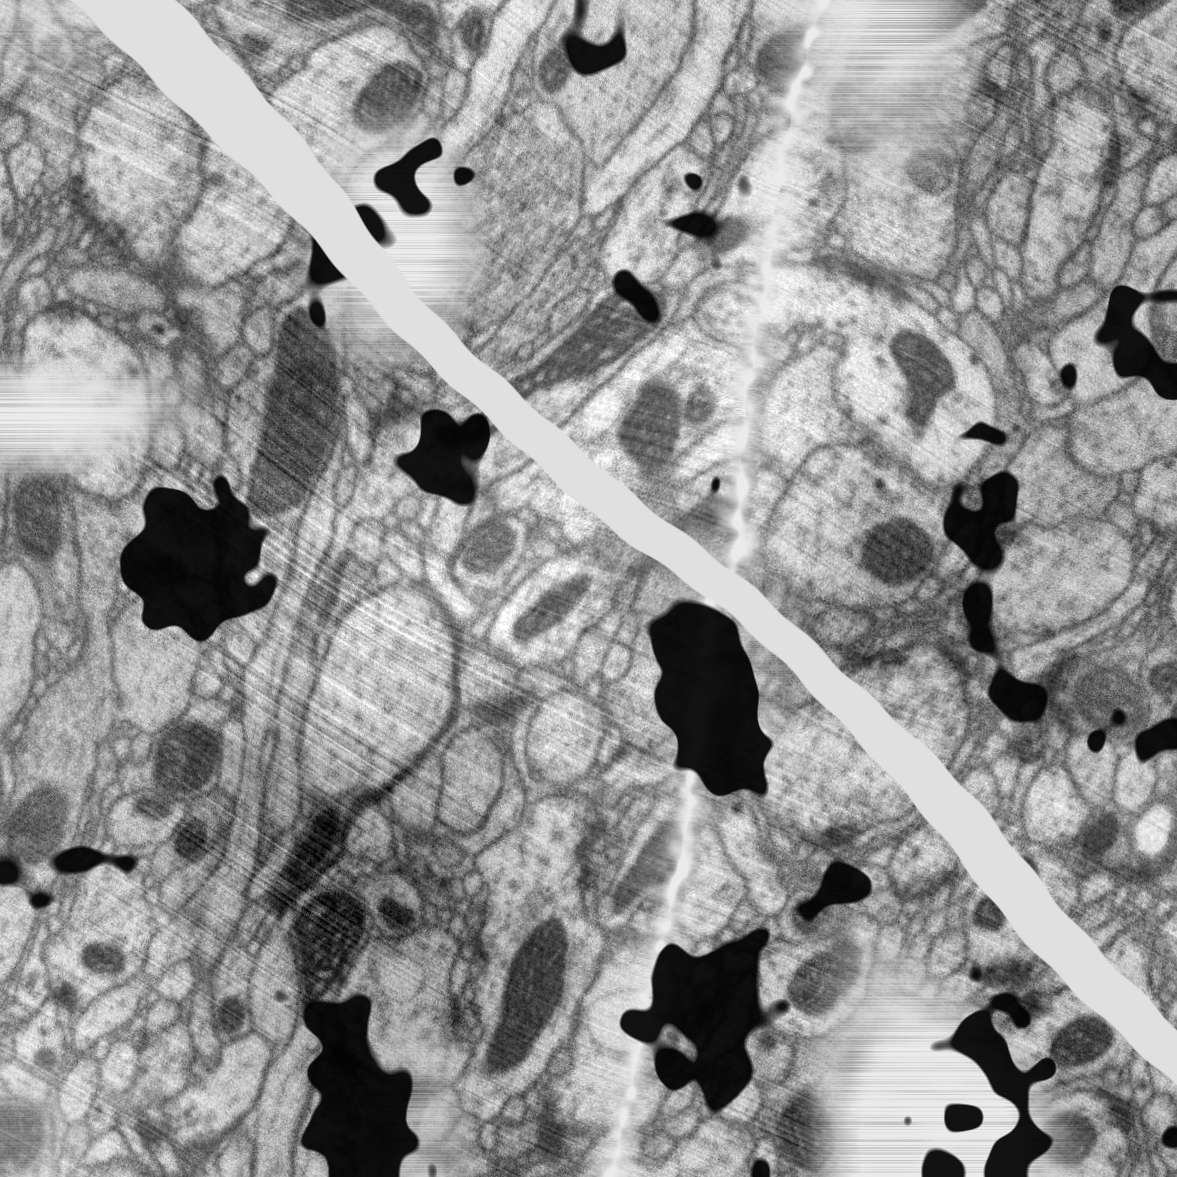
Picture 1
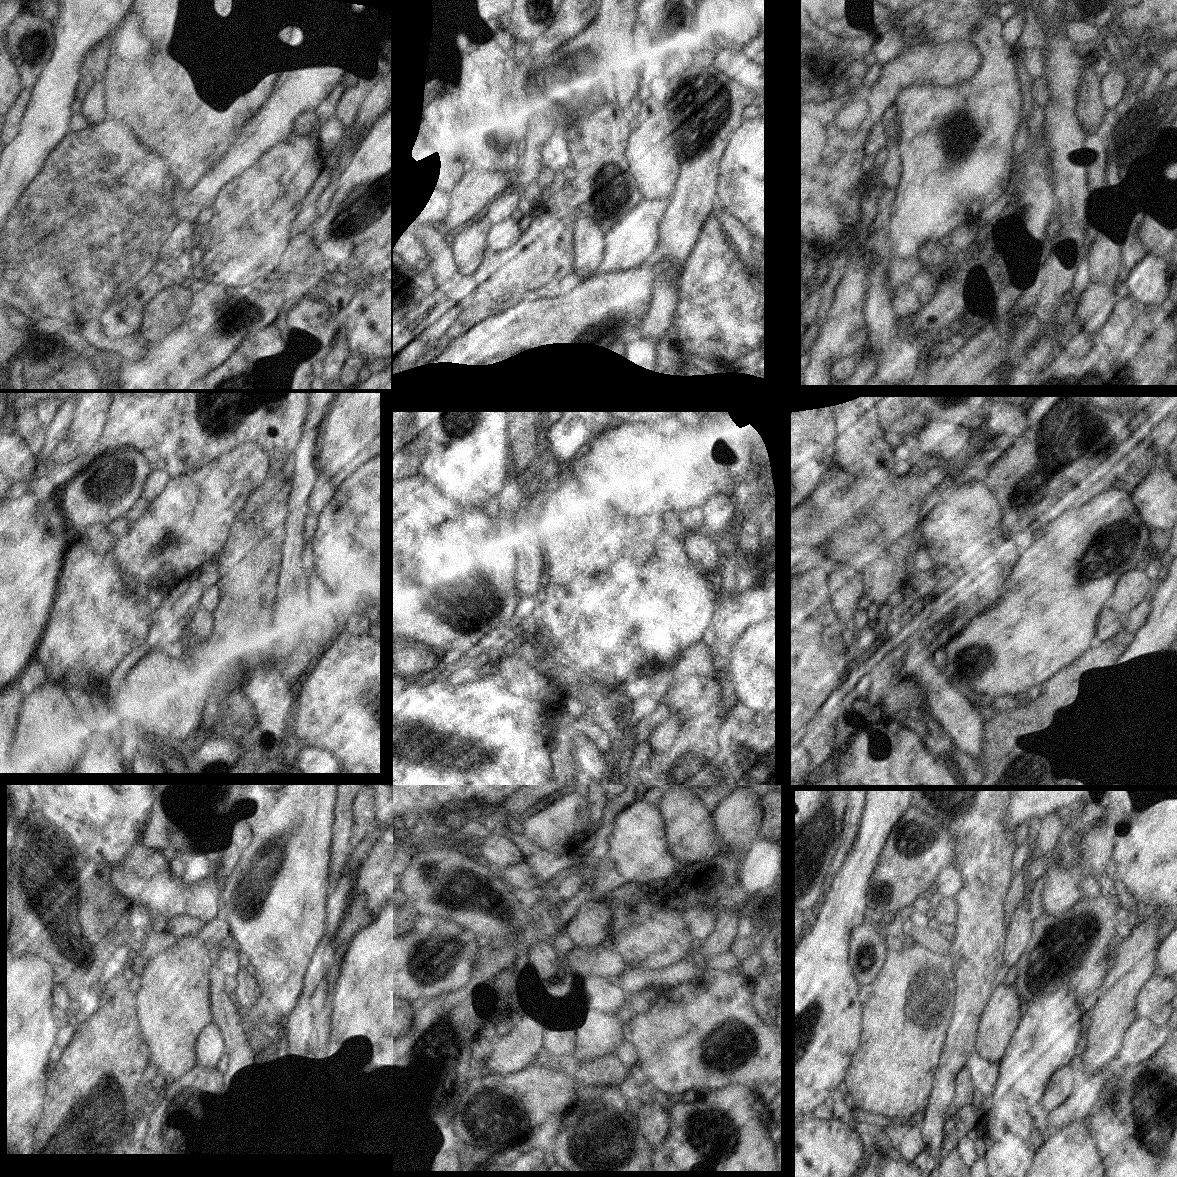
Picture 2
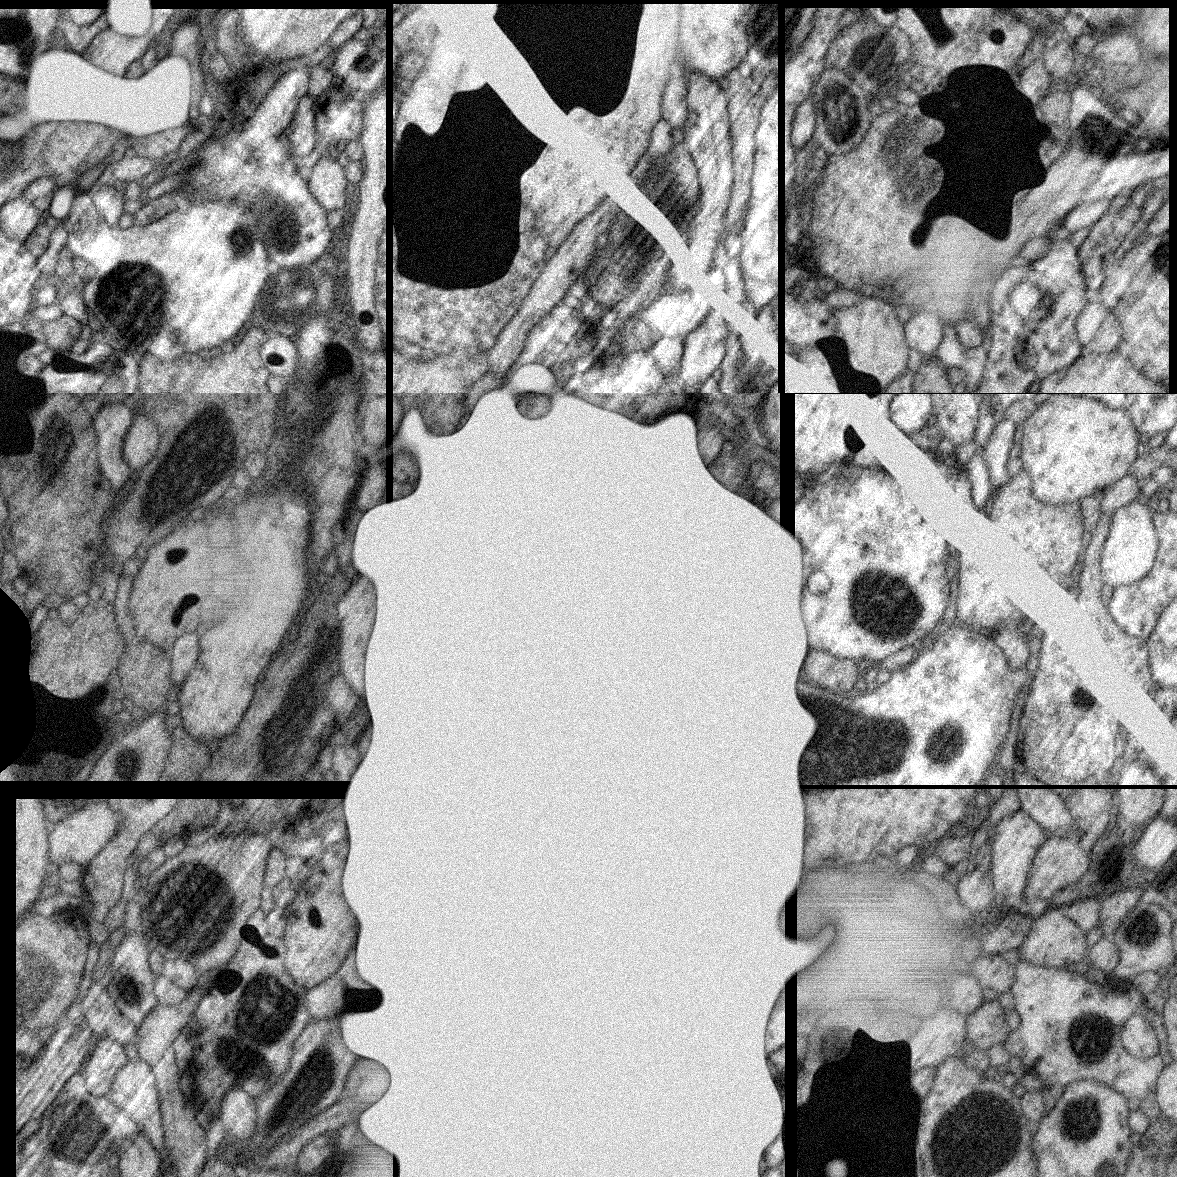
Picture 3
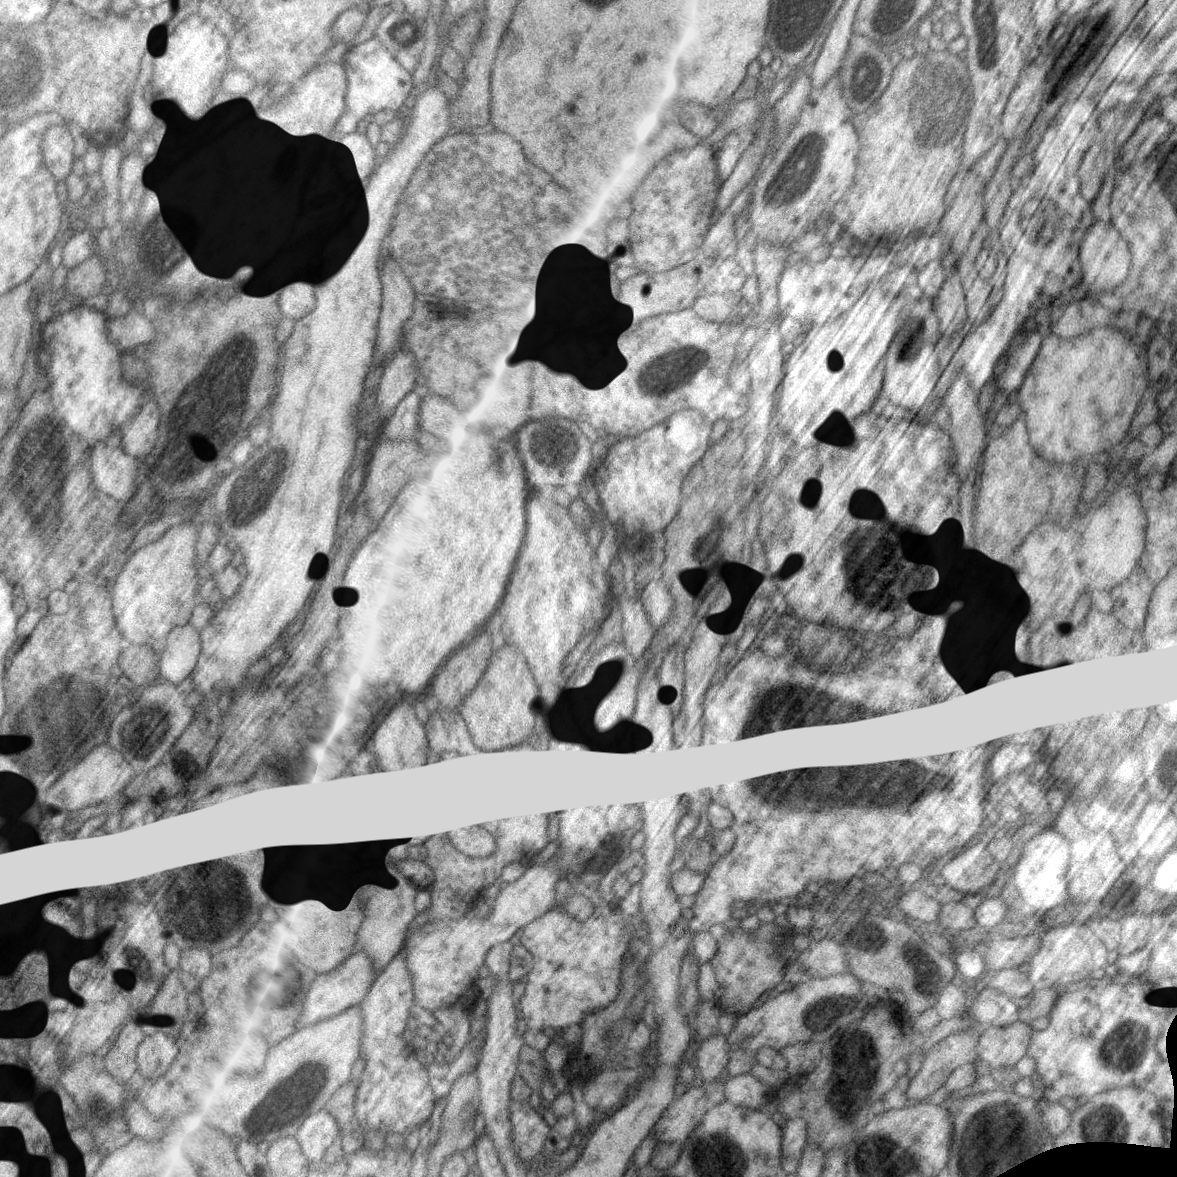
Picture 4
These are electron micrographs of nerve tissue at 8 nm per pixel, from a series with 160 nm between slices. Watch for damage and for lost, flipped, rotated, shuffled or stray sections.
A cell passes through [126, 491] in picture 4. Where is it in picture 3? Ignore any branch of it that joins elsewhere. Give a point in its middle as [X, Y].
[112, 422]

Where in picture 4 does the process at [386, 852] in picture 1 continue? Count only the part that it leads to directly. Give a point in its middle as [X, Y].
[401, 744]

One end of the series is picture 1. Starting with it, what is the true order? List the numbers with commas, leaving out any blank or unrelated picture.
1, 2, 4, 3

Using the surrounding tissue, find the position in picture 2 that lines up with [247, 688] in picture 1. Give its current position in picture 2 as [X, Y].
[259, 1030]

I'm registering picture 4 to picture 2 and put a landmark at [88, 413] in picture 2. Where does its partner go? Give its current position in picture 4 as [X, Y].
[518, 381]

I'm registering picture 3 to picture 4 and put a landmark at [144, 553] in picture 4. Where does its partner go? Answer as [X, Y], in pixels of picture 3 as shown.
[151, 559]

